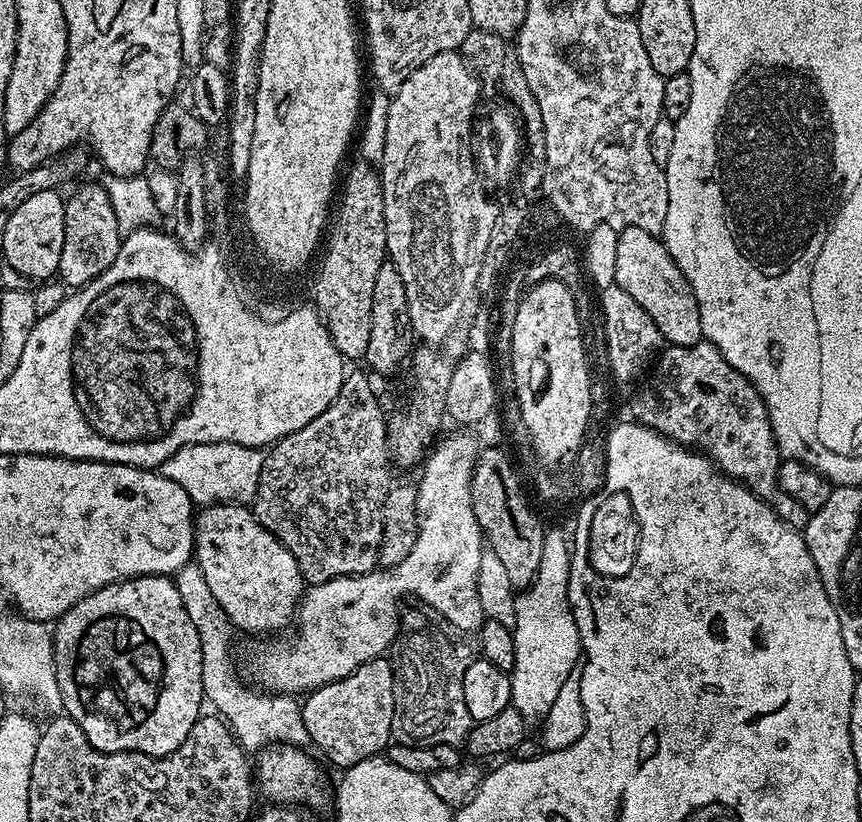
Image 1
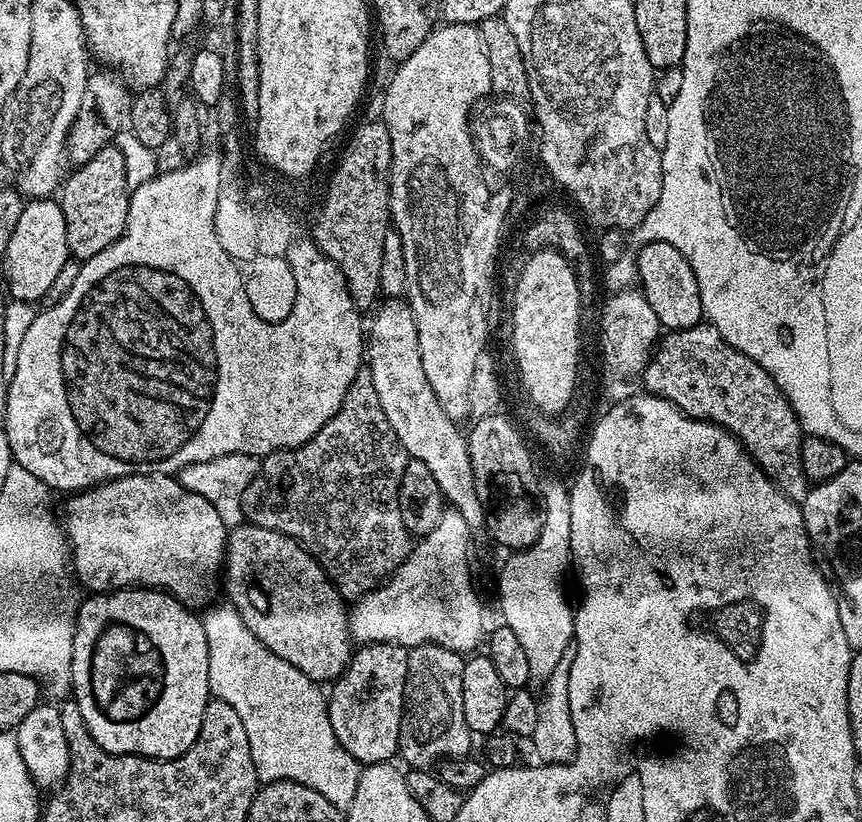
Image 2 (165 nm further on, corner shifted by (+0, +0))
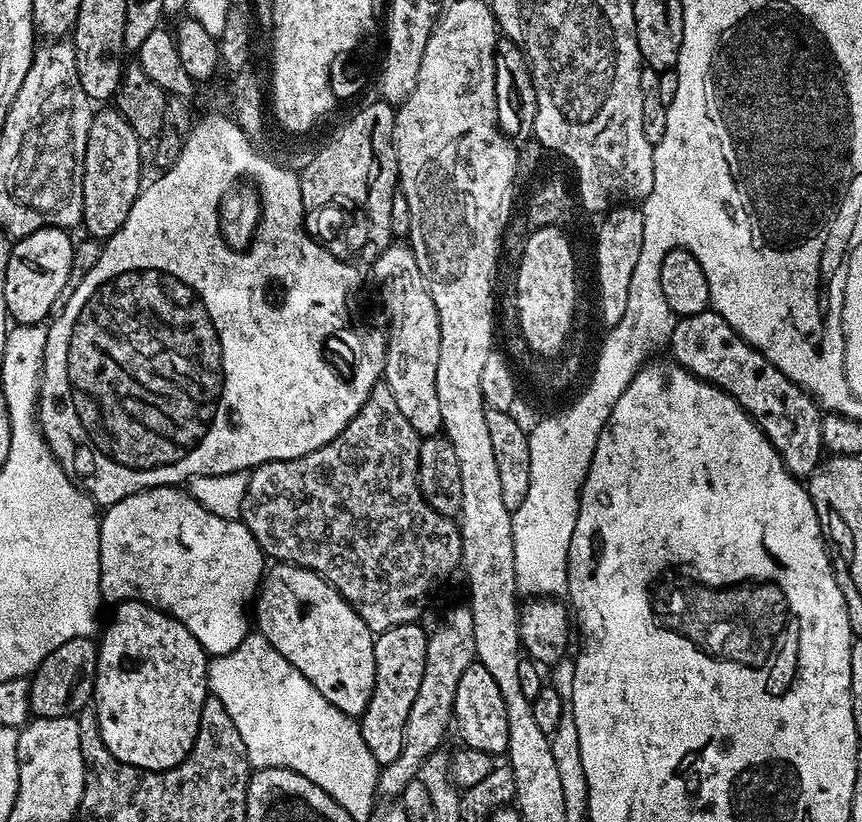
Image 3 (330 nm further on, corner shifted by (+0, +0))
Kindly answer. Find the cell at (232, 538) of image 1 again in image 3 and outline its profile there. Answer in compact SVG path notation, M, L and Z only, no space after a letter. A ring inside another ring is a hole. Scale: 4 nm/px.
M273 563L256 594L254 624L326 702L353 718L364 713L374 688L374 633L330 582L297 564Z

